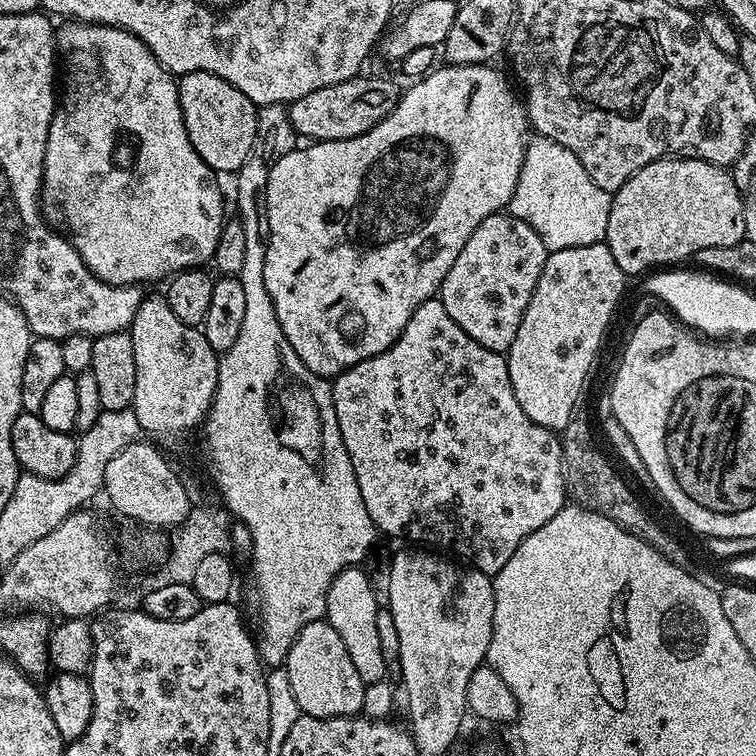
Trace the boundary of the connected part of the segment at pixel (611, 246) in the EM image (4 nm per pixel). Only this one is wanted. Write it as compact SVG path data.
M665 158L655 160L638 170L612 196L610 222L606 243L614 262L625 274L676 266L679 260L695 257L698 250L714 246L734 246L746 239L746 218L742 189L734 186L728 168L720 168L705 160L691 158Z

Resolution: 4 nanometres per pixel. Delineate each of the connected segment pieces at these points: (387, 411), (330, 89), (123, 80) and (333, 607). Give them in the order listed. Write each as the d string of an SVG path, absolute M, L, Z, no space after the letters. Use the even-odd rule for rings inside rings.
M439 298L422 302L418 310L406 322L406 330L388 347L385 352L374 358L366 358L331 381L334 410L338 414L338 430L342 430L342 442L346 442L346 454L350 454L350 462L354 466L354 478L358 478L358 490L362 490L362 502L366 502L366 511L376 523L377 529L388 536L397 536L400 542L415 542L420 546L431 546L436 550L449 548L461 556L461 561L494 578L510 562L510 554L518 550L518 546L538 526L546 526L558 510L566 506L566 489L564 487L564 463L560 449L560 436L551 428L543 428L530 418L526 418L526 410L518 406L518 398L514 398L514 390L510 386L507 359L494 350L486 350L486 346L478 346L450 314L442 306Z
M361 74L350 78L346 82L338 82L334 86L322 86L322 90L313 90L311 94L306 94L303 98L291 101L287 105L288 117L294 126L297 137L308 142L358 138L364 132L370 131L378 122L382 122L382 118L389 116L396 103L400 101L401 95L402 88L399 88L394 81L387 80L384 76Z
M69 19L56 28L56 47L62 61L62 91L58 96L56 113L50 122L50 134L46 138L46 158L44 159L44 181L40 187L40 207L45 220L51 227L68 237L68 241L78 250L82 262L94 275L107 284L135 284L145 286L151 280L163 281L187 268L198 268L211 261L218 246L218 238L224 229L224 196L220 193L217 173L194 150L190 134L186 134L186 122L182 118L180 89L173 73L162 67L158 58L134 34L125 28L115 28L109 24L91 24L85 20Z
M353 566L338 574L338 578L334 578L326 598L326 619L330 626L334 626L334 630L338 630L338 634L342 634L346 654L350 654L350 662L354 662L358 678L362 678L362 682L366 685L382 681L387 675L376 629L376 614L380 602L376 600L374 588L364 570ZM364 660L373 660L376 668Z

